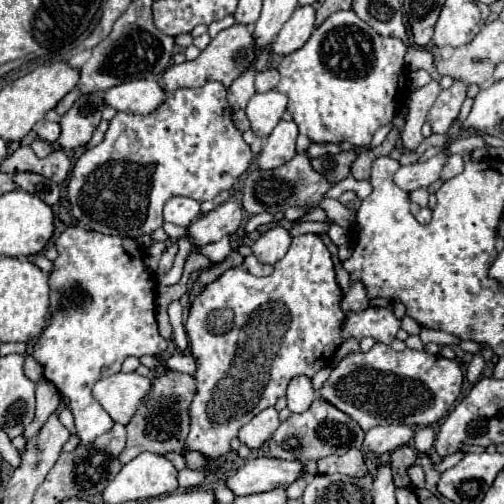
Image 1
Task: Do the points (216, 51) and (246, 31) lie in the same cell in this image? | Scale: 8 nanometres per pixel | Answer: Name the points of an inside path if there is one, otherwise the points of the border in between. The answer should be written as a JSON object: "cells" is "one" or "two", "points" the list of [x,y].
{"cells":"one","points":[[230,46]]}

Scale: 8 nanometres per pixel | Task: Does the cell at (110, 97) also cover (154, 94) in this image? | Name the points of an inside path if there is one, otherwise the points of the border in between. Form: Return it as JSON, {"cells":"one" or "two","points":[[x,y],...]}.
{"cells":"one","points":[[114,93]]}

